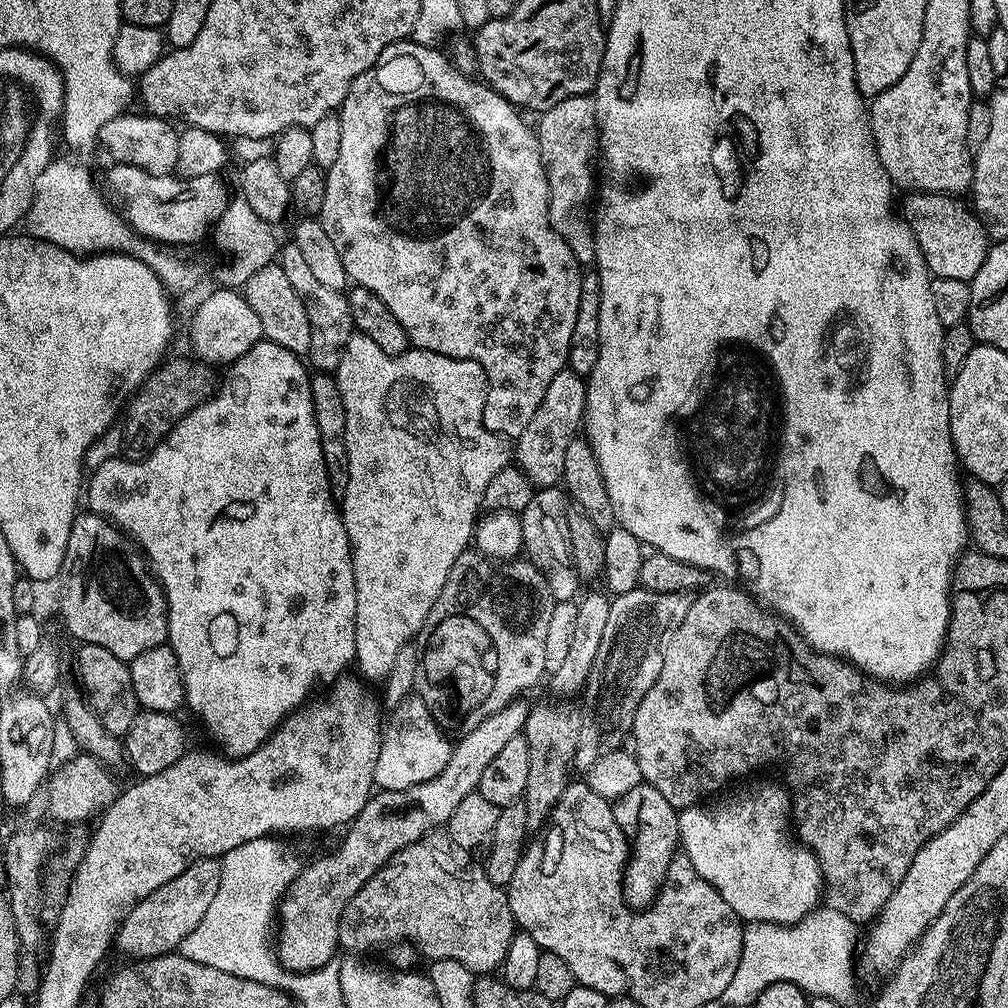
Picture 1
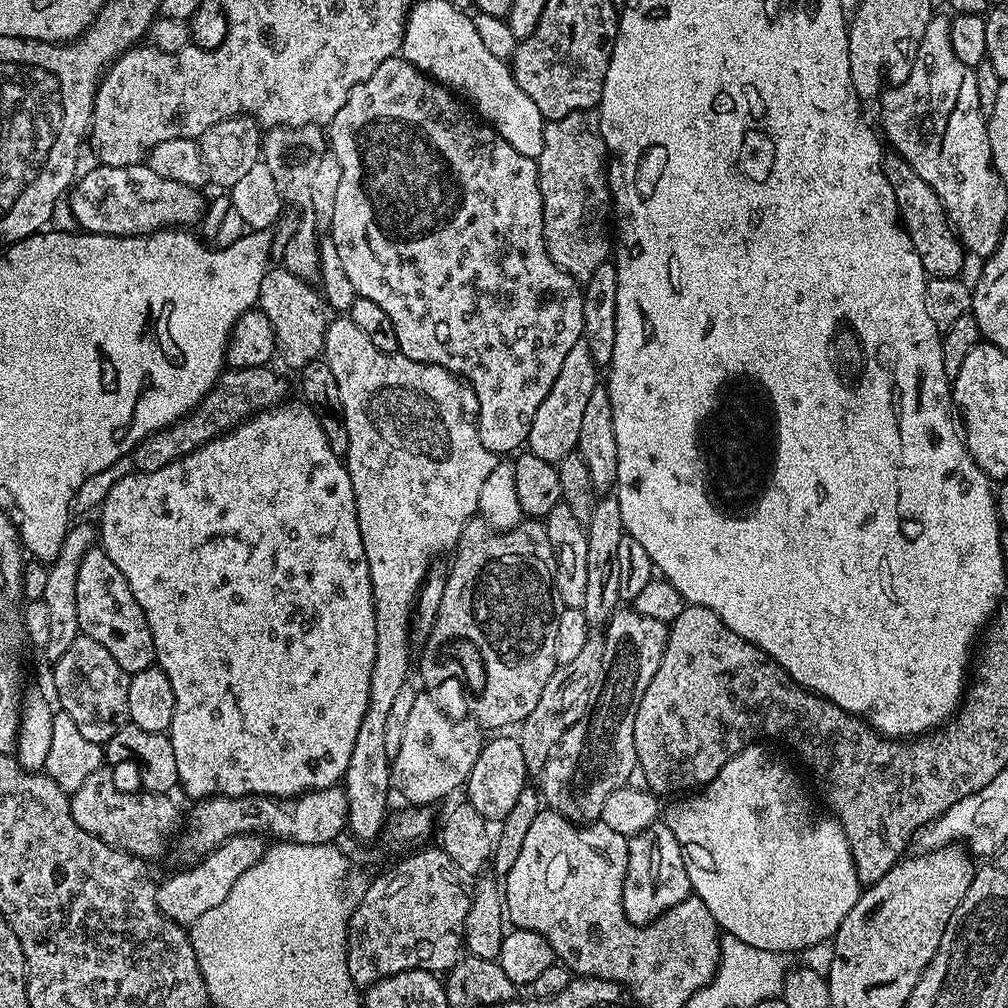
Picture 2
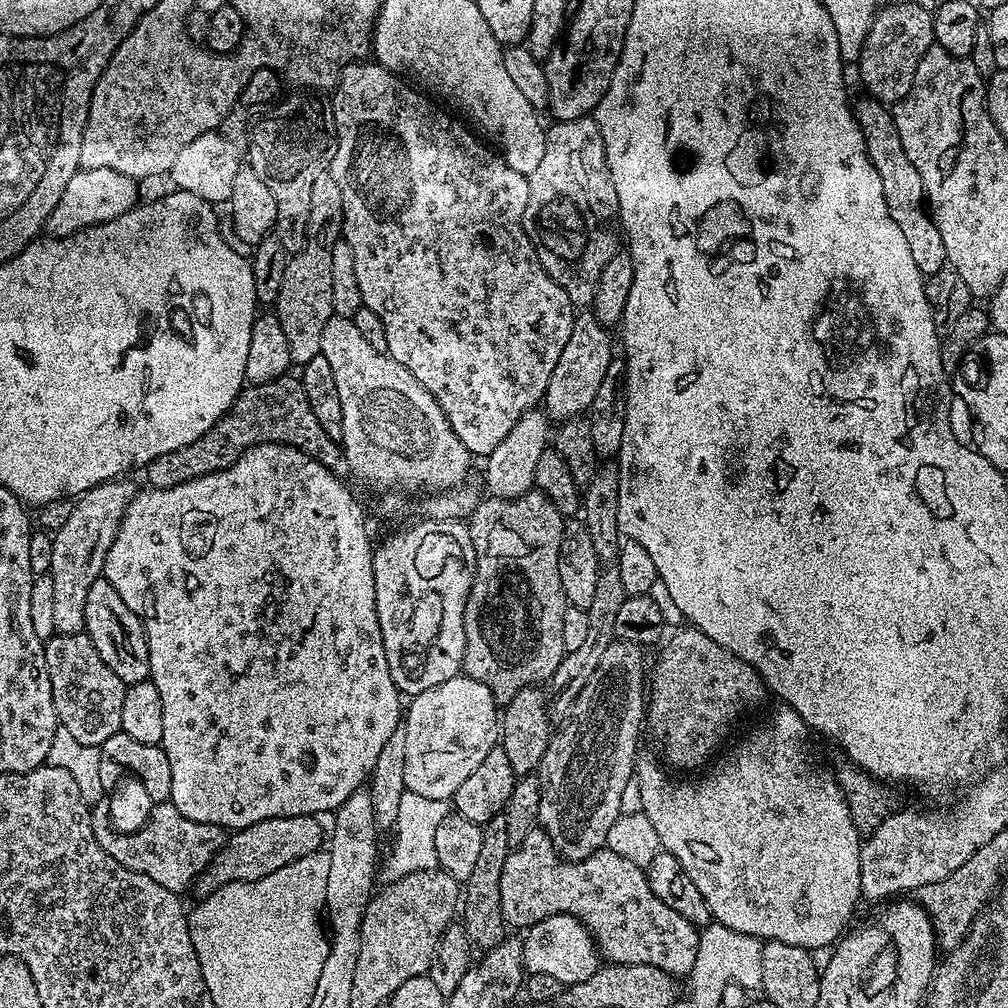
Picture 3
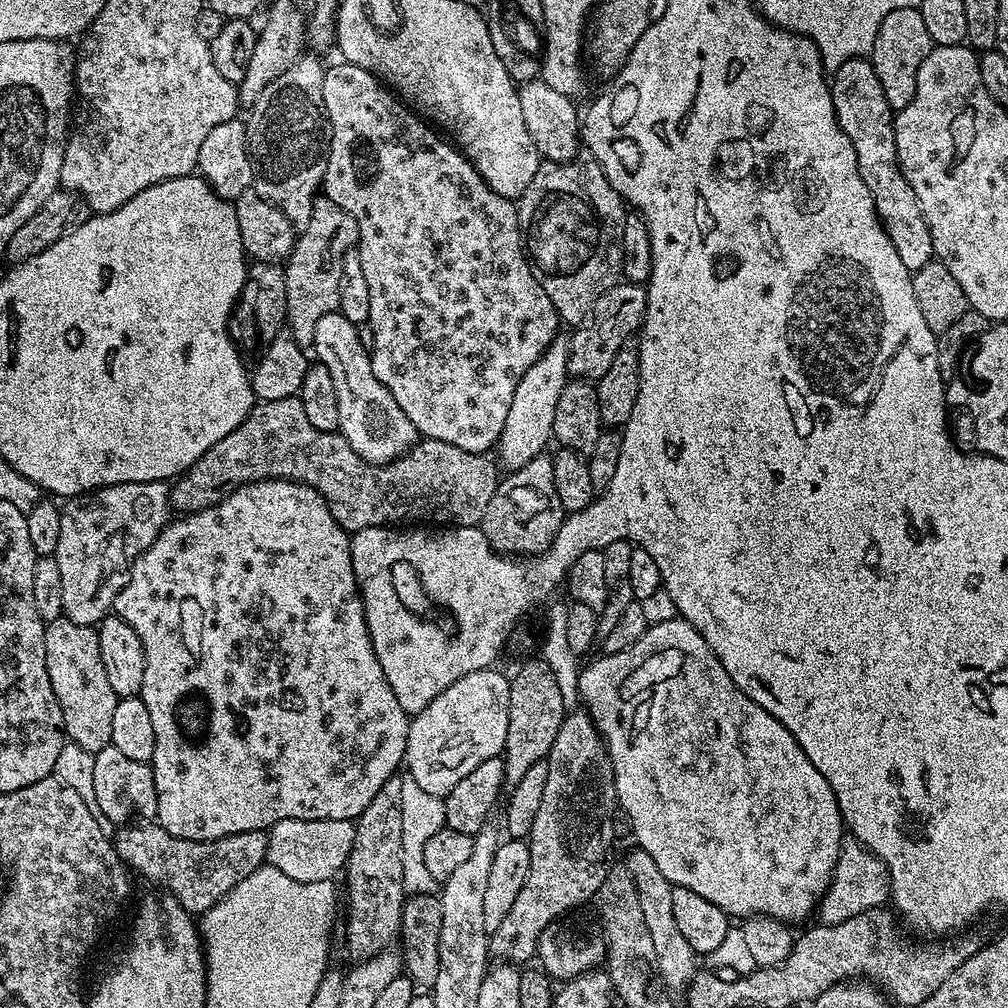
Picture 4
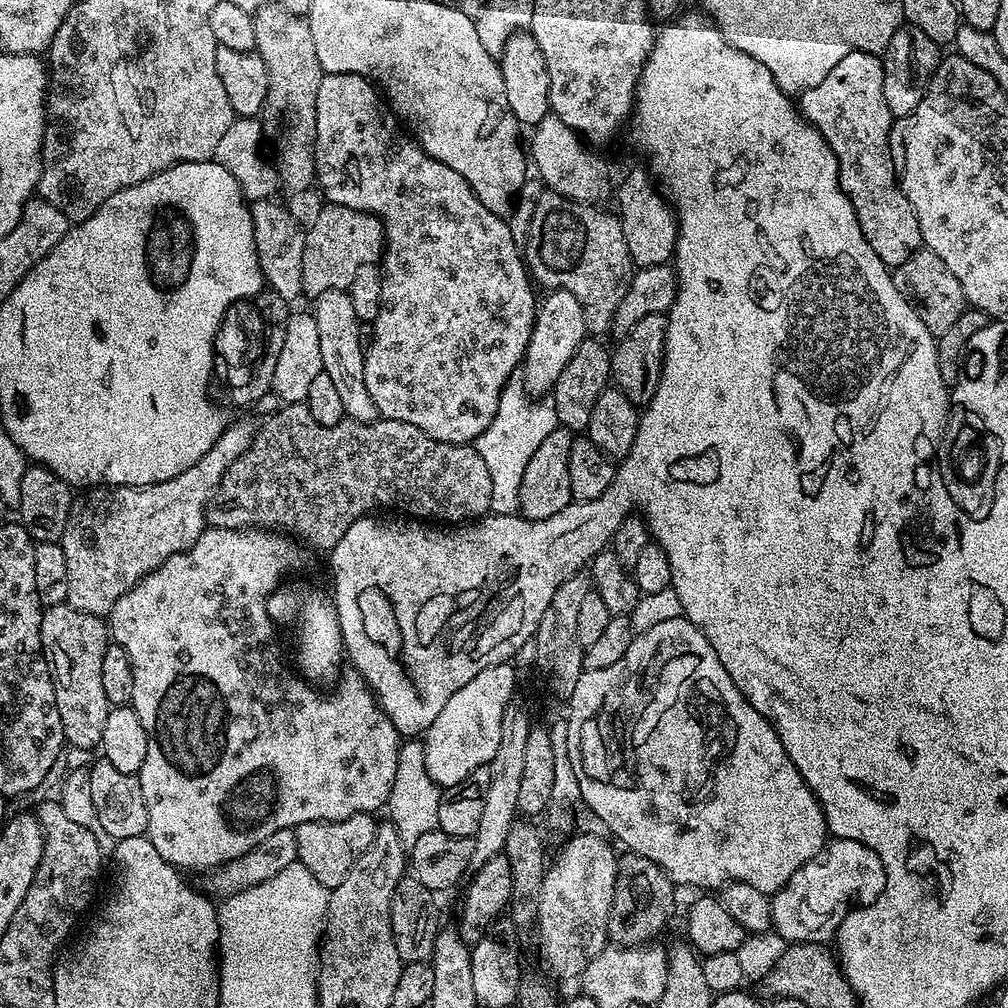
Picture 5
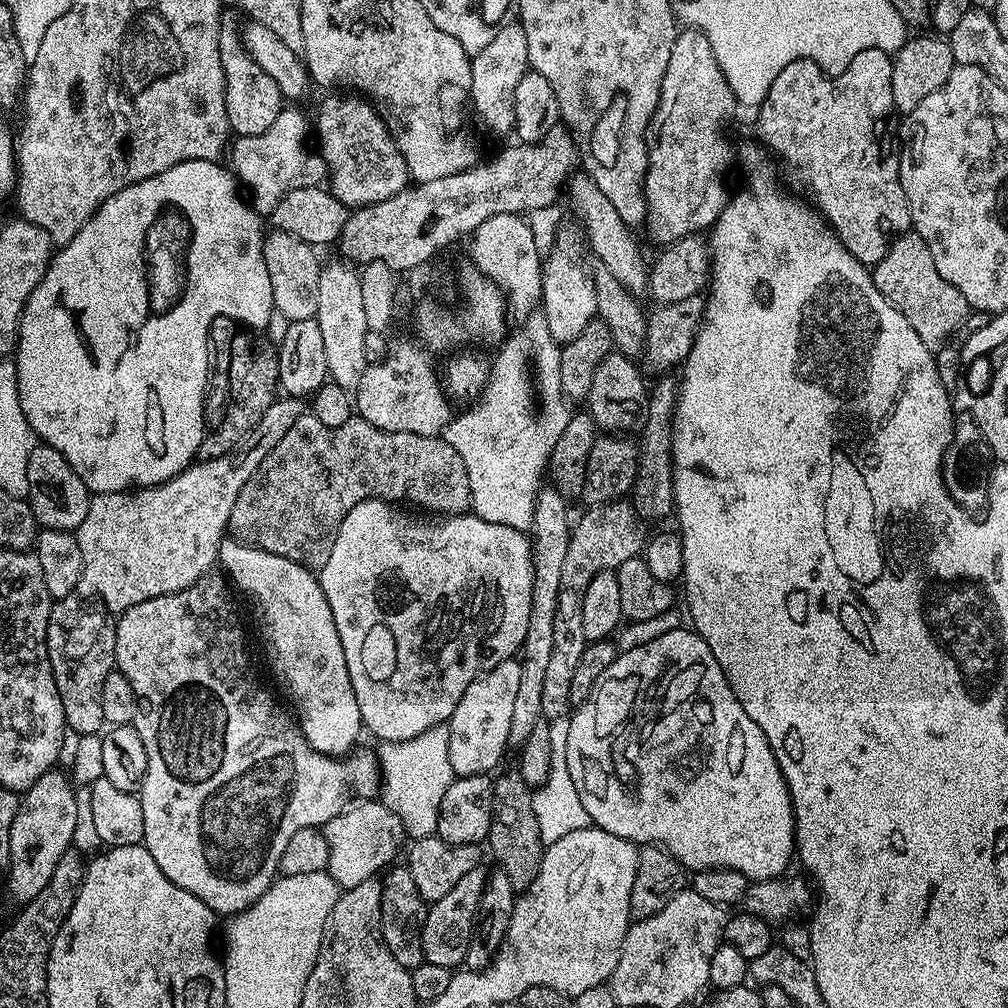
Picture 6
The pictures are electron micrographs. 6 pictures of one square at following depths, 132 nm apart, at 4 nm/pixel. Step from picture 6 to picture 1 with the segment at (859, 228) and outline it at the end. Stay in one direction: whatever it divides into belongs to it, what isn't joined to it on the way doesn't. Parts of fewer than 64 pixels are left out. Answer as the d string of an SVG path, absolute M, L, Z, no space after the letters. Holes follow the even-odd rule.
M912 192L909 200L902 204L902 215L912 225L918 246L922 250L922 258L926 262L929 273L935 278L958 278L971 282L974 274L982 270L982 262L986 262L986 254L990 247L988 229L983 219L971 207L963 204L963 199L942 192Z

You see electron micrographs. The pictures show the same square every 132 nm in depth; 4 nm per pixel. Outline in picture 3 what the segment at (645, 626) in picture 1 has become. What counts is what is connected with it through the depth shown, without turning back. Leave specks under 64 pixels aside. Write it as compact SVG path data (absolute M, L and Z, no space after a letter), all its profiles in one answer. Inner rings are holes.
M613 639L610 646L606 646L606 651L602 654L602 659L598 662L598 670L594 670L594 674L590 674L590 682L586 682L586 686L582 686L582 694L578 694L578 698L572 707L568 709L563 717L560 729L555 729L554 735L548 744L545 756L541 758L538 775L540 777L540 785L542 786L542 802L540 803L539 827L543 828L544 833L548 836L552 847L556 853L566 860L585 860L590 858L590 854L597 852L599 848L605 847L608 843L608 835L610 834L610 826L614 826L614 822L622 814L624 804L624 791L630 788L630 781L634 776L634 769L638 759L636 753L636 743L640 740L640 732L642 736L642 725L646 720L646 668L644 672L644 656L641 645L631 644L629 640Z

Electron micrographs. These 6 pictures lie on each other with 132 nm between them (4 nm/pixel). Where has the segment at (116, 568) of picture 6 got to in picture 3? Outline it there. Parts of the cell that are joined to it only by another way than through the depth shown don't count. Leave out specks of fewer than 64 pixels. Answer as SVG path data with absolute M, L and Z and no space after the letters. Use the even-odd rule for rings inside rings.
M124 478L107 480L104 484L99 484L90 491L84 492L73 503L70 518L66 518L62 530L58 530L52 536L52 570L50 575L54 582L54 626L59 634L74 634L84 631L86 596L90 594L90 586L94 586L94 582L104 575L106 554L118 534L122 518L134 495L134 488L131 488L126 481L127 479Z

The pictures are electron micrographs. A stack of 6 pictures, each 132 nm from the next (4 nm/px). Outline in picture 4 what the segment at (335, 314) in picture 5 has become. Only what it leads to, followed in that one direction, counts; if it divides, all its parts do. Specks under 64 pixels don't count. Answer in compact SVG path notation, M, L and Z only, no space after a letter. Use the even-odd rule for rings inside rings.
M340 311L331 312L318 321L312 348L314 356L316 352L315 359L324 364L326 370L330 370L330 378L334 378L334 390L338 390L340 435L350 442L363 460L371 464L389 464L417 443L418 431L402 406L394 402L390 390L386 390L386 386L374 376L369 349L362 346L358 332L357 325L350 323Z

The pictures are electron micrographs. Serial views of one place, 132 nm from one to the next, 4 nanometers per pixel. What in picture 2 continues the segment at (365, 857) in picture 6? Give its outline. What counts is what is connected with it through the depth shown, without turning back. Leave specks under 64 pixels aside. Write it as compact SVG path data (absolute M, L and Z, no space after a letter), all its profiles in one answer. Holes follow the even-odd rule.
M260 834L235 836L225 844L219 844L203 860L188 866L192 868L174 873L164 885L161 883L156 889L160 913L178 925L191 926L198 918L202 918L202 914L206 914L206 910L214 910L214 906L218 906L218 902L230 894L230 886L242 878L244 871L251 864L260 863L266 851L264 840L265 837Z

